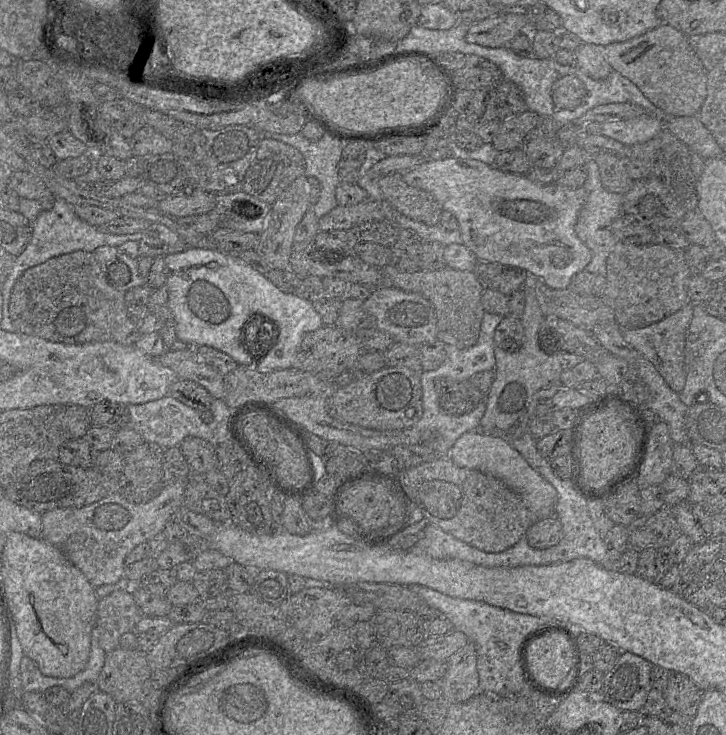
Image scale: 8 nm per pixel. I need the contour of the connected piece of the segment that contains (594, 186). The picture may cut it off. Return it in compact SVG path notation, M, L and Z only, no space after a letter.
M590 158L584 165L586 180L583 185L585 203L579 212L575 232L580 241L590 250L592 258L585 271L606 277L607 259L616 246L617 239L611 232L612 223L622 215L623 195L607 191L600 178L595 159Z

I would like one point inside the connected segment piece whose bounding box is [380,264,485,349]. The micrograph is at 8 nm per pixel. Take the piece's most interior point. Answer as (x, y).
(455, 295)

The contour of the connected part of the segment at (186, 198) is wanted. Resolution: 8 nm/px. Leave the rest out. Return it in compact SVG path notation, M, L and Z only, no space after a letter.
M192 189L189 194L168 196L158 202L158 209L173 217L185 217L211 212L217 204L217 195Z

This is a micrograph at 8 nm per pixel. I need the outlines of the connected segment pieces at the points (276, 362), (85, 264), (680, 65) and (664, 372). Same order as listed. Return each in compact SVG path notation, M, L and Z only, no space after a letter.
M188 247L182 252L169 252L164 256L164 263L167 269L166 289L168 291L168 305L176 323L176 335L180 341L186 343L189 347L212 347L229 355L238 365L253 366L258 371L288 369L295 365L295 358L304 335L323 326L320 315L309 299L300 293L285 293L281 291L266 277L236 256L229 255L219 250Z
M79 250L51 258L24 271L12 288L9 312L17 332L51 342L86 344L112 341L122 345L135 345L140 338L140 331L129 318L127 306L125 292L108 283L94 252Z
M667 23L624 42L603 47L612 69L633 82L644 96L666 114L695 116L707 96L707 73L688 36Z
M689 303L674 314L646 327L622 329L623 339L651 362L667 385L680 393L686 383L685 342L693 316L693 303Z

